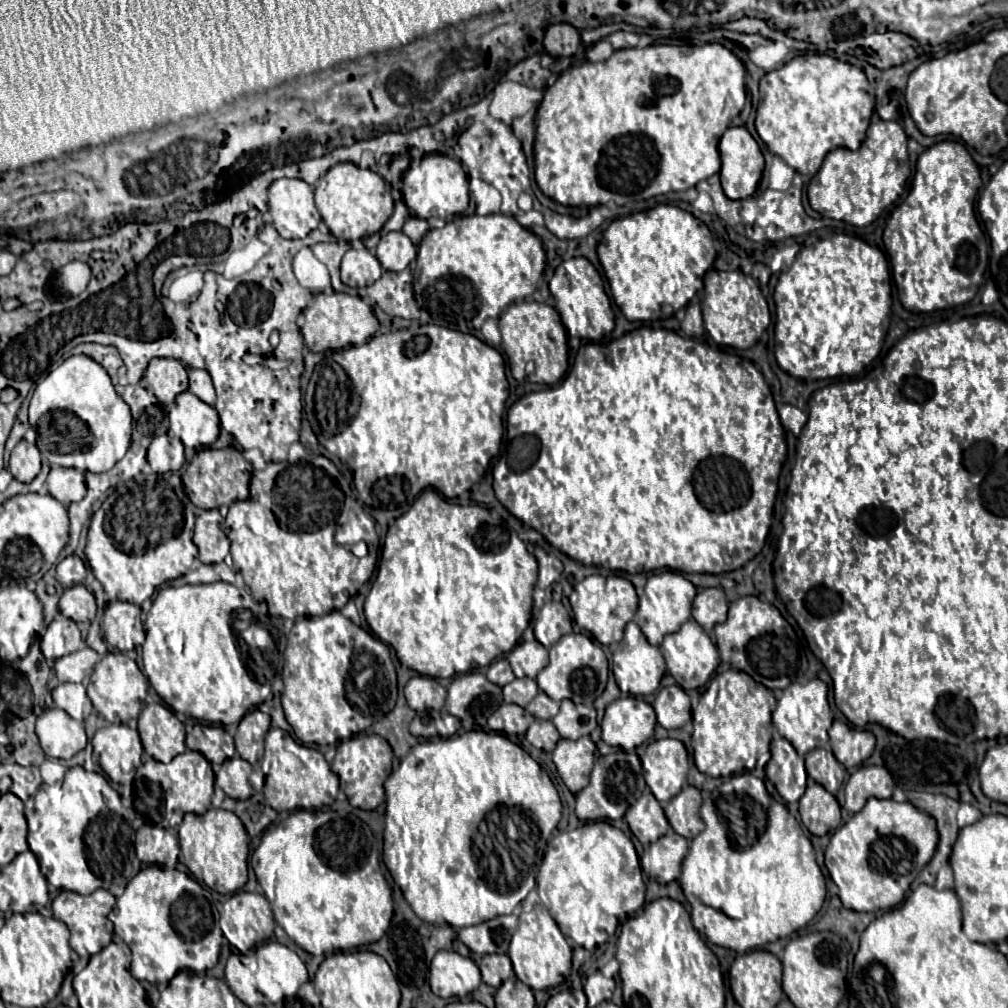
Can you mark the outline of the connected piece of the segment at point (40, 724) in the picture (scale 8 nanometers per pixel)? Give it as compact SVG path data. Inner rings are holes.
M47 708L35 726L43 752L49 758L71 758L87 746L83 722L73 720L65 710Z

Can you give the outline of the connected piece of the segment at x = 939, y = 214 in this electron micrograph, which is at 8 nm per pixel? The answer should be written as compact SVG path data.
M943 140L919 156L911 190L903 204L893 210L883 232L897 294L907 310L953 308L977 294L989 256L989 240L975 216L979 186L979 167L963 144Z

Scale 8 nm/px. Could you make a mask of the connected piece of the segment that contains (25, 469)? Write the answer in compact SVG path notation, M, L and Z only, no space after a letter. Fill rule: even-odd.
M21 440L9 458L9 472L15 480L29 484L41 470L41 454L35 444Z

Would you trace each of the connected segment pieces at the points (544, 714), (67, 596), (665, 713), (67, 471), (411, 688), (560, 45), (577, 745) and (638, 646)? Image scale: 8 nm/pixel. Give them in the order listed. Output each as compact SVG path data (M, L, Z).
M539 692L537 698L533 698L533 702L529 702L529 706L525 710L529 710L529 714L533 714L535 718L549 720L559 712L559 704L553 702L545 692Z
M85 584L67 588L59 599L59 610L75 622L91 622L95 620L95 596Z
M681 686L663 688L657 694L653 708L657 712L657 722L669 730L681 728L691 720L689 696L685 694L685 690L681 690Z
M51 468L47 476L47 490L53 498L57 498L63 506L77 502L85 496L85 474L75 468Z
M415 676L405 686L405 698L415 712L441 710L445 704L447 690L429 676Z
M553 24L547 28L543 44L545 50L555 58L573 56L581 44L581 36L579 30L571 24Z
M581 736L579 740L561 738L553 750L553 762L565 786L577 794L589 784L589 774L595 762L595 744L589 736Z
M629 622L625 626L625 636L613 652L613 664L617 666L617 668L613 668L613 674L615 674L617 686L621 688L623 696L627 696L627 694L645 696L645 694L655 692L659 688L663 674L665 674L665 660L663 660L661 650L647 642L647 638L643 636L643 632L639 630L639 626L635 622Z

